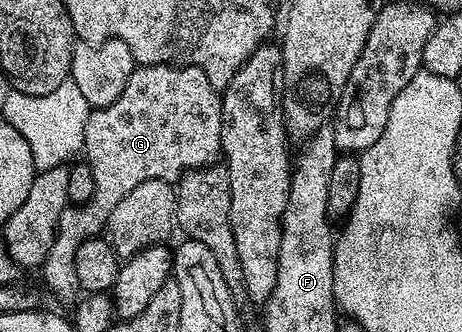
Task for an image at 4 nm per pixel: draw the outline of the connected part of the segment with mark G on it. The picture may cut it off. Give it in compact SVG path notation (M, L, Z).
M164 63L163 65L147 65L142 67L138 65L131 73L131 81L127 81L127 89L123 89L123 93L119 93L116 101L111 101L111 105L106 107L98 107L90 110L87 117L87 129L85 130L85 146L83 148L83 159L91 165L91 177L95 181L95 193L80 205L70 205L59 217L57 222L57 236L51 245L51 253L47 253L47 261L39 268L39 275L45 278L44 286L53 293L57 299L72 304L74 300L82 294L79 285L79 277L75 273L75 252L79 250L79 245L83 245L83 241L91 241L98 238L108 228L109 218L115 205L119 205L119 201L123 201L123 197L127 197L127 193L131 193L131 189L135 189L135 185L143 185L143 181L151 181L152 179L162 179L168 183L176 184L181 176L187 171L195 171L198 167L208 167L218 162L221 155L221 95L218 88L211 85L211 81L207 81L207 73L203 73L203 69L198 67L182 67L172 63Z

